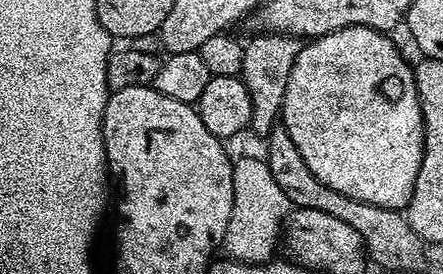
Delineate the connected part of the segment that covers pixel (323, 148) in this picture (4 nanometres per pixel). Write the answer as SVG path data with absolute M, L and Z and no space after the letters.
M349 26L341 30L333 30L324 36L308 39L295 56L293 68L289 70L289 82L285 86L285 98L283 99L283 111L281 123L283 128L293 138L293 146L297 146L301 158L305 158L305 166L317 174L329 190L337 190L337 194L345 194L349 198L357 198L361 202L369 202L373 206L385 206L396 210L406 209L413 194L413 186L417 182L417 170L421 168L423 157L423 111L419 105L419 95L415 85L415 74L412 65L407 65L405 57L399 53L397 45L391 41L392 37L386 32L378 32L365 26Z

